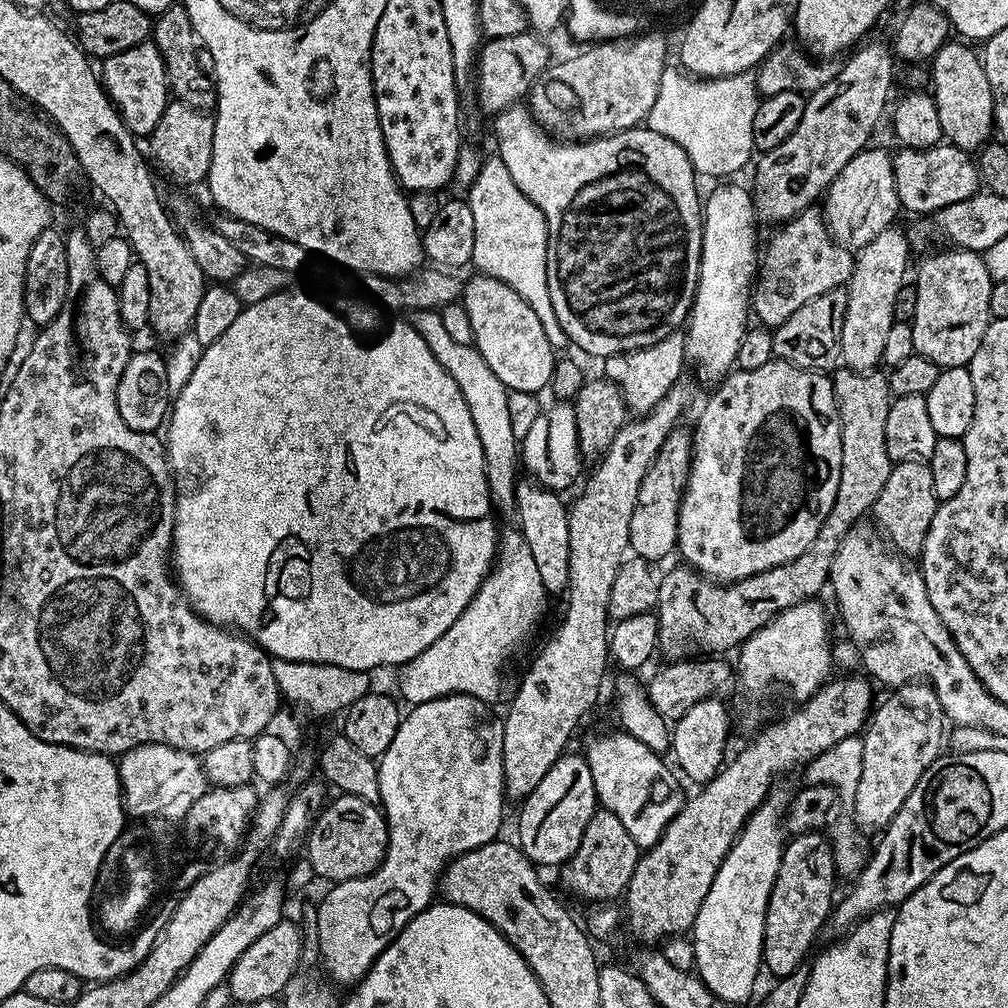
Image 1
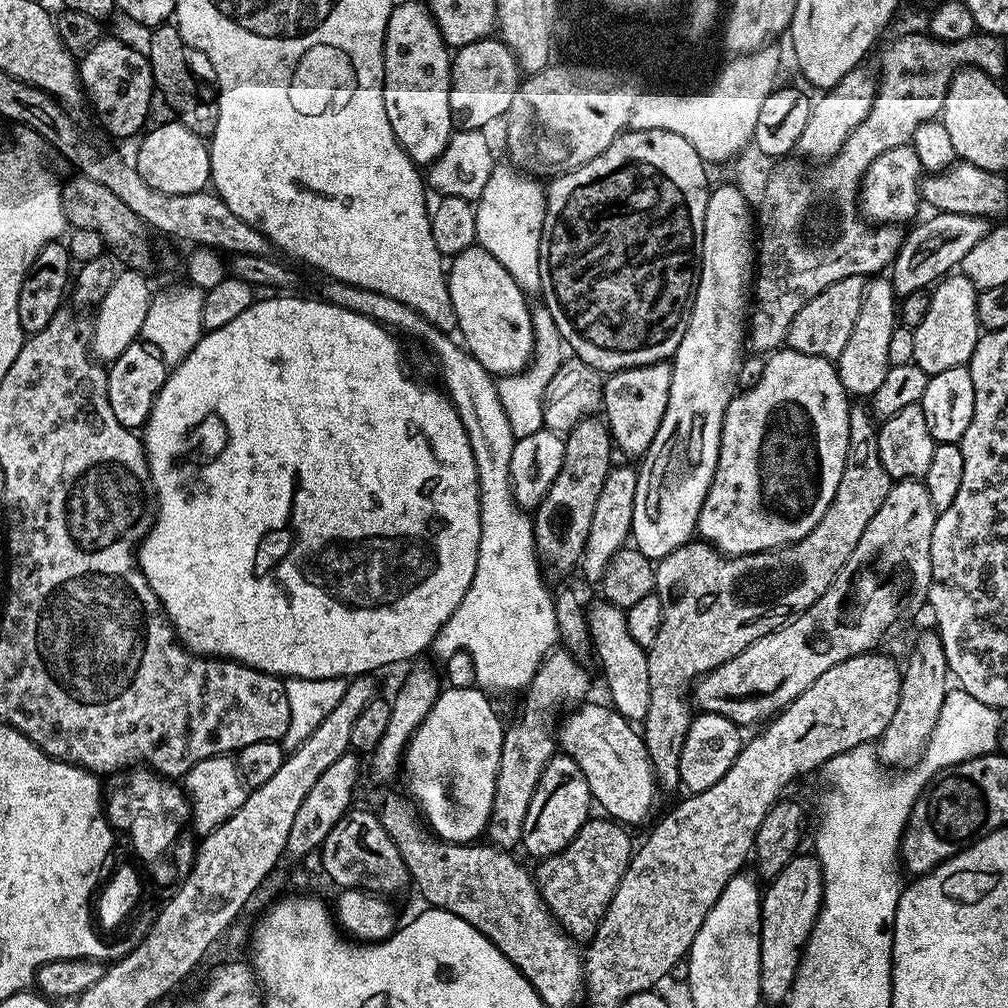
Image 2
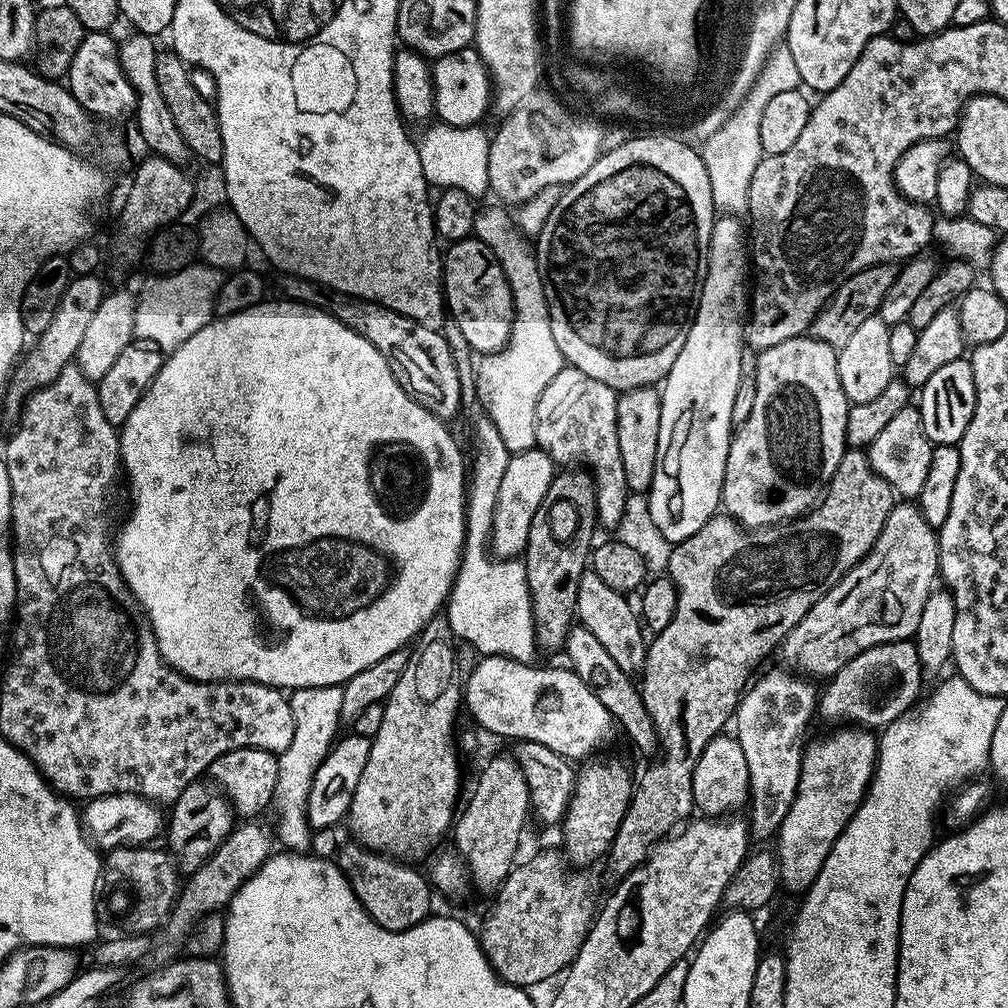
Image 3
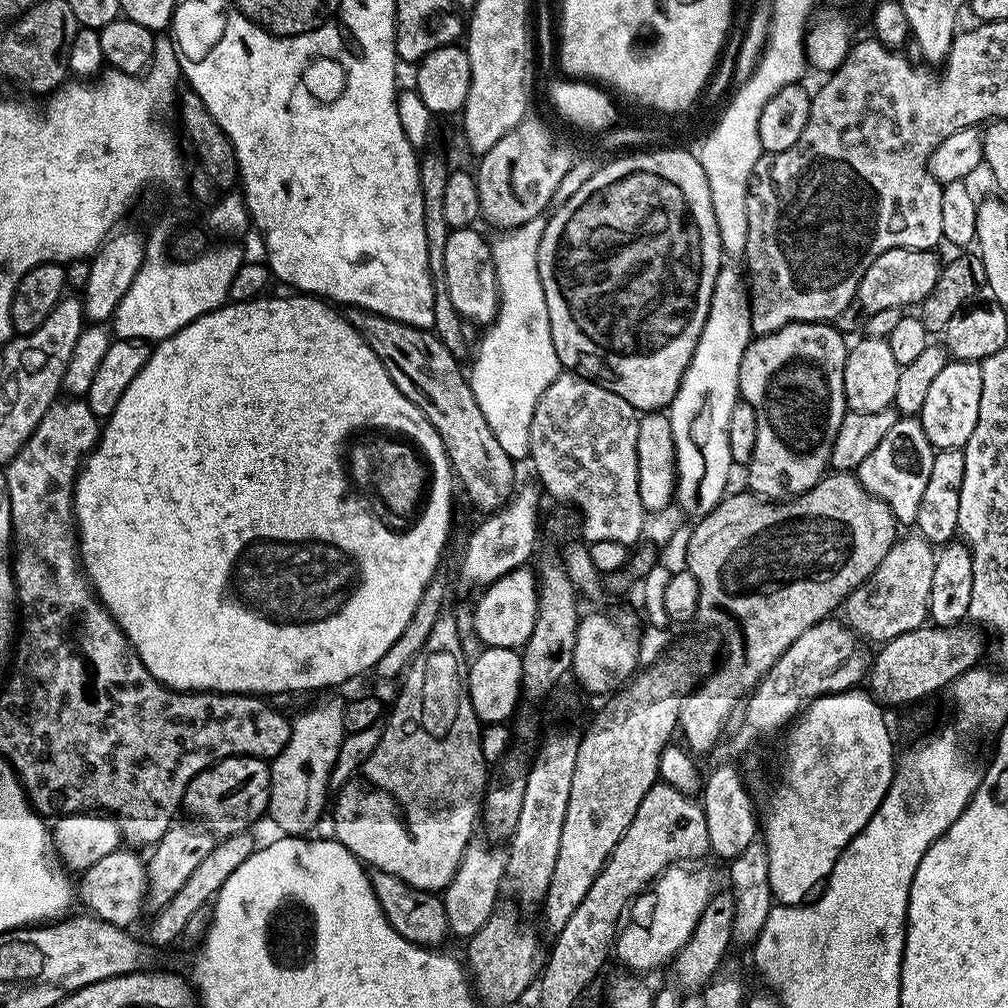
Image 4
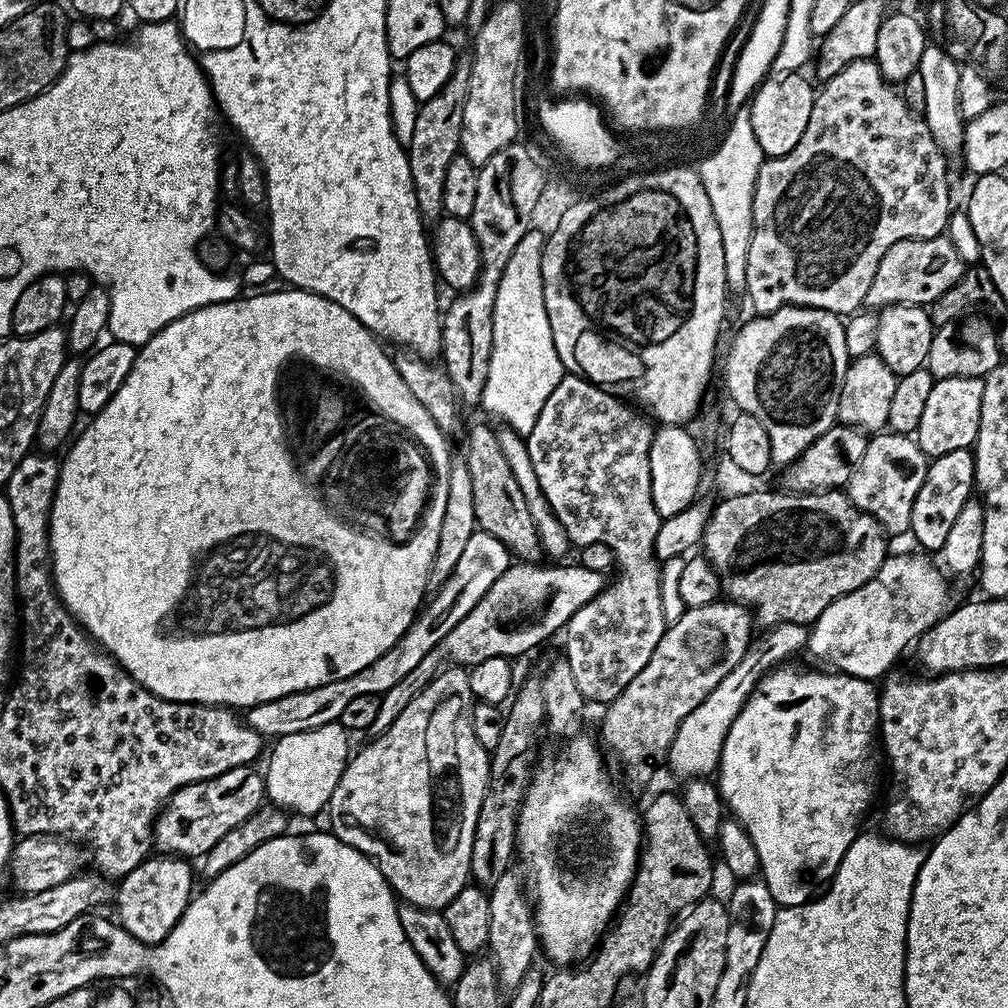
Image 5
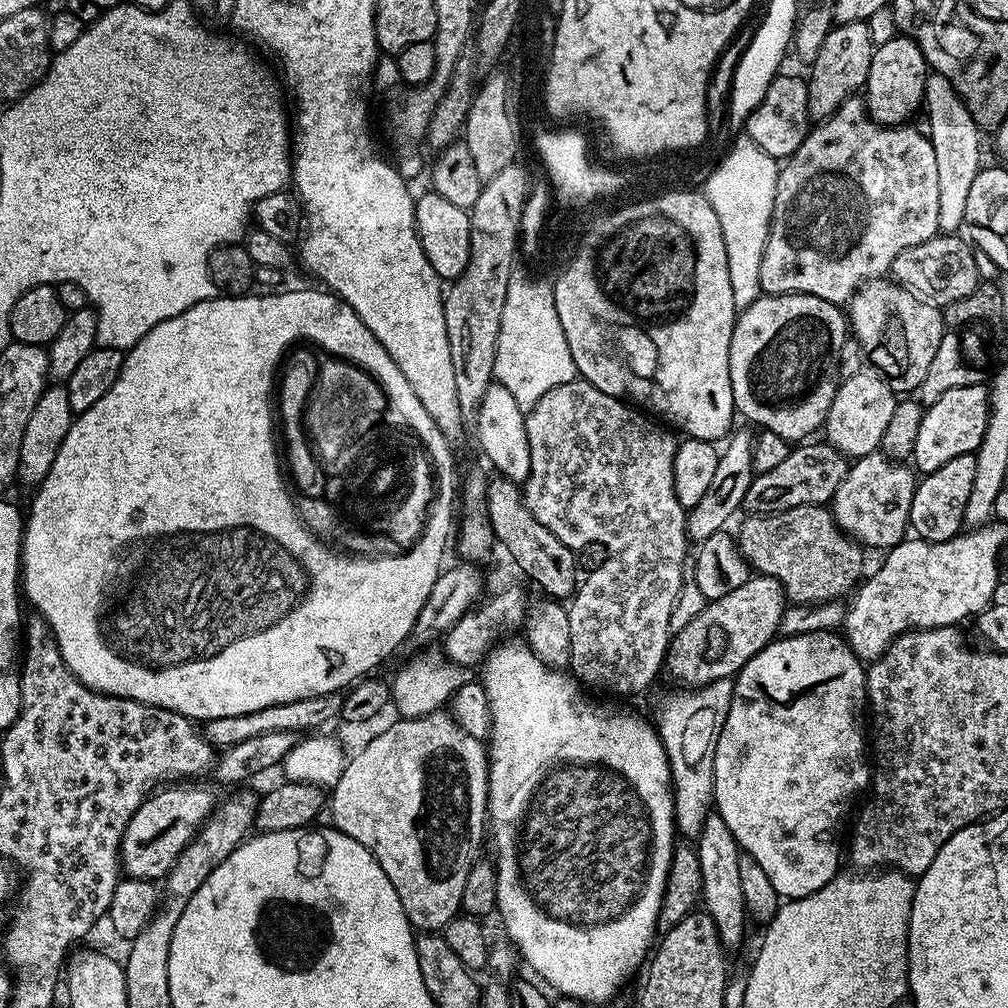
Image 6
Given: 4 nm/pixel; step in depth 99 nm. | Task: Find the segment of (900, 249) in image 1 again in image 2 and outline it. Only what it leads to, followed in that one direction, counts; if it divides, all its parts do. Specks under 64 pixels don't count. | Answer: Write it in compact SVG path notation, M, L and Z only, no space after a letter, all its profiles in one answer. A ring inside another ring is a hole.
M869 279L864 289L862 310L858 310L858 322L854 322L854 331L846 341L846 350L842 350L838 361L840 381L845 392L853 397L871 398L874 390L878 390L878 385L882 383L882 378L886 378L886 370L890 366L888 362L890 334L894 334L897 326L898 297L892 288L891 279Z

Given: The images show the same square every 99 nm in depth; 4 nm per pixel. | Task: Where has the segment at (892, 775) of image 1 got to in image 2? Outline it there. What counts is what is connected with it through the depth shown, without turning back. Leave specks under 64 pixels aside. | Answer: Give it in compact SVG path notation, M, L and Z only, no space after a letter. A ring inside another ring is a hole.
M929 630L917 638L916 645L908 656L908 665L903 665L898 706L894 709L894 718L890 718L890 726L886 726L878 741L881 765L892 770L903 770L920 759L930 734L934 734L934 722L938 722L942 702L949 690L950 673L940 633Z

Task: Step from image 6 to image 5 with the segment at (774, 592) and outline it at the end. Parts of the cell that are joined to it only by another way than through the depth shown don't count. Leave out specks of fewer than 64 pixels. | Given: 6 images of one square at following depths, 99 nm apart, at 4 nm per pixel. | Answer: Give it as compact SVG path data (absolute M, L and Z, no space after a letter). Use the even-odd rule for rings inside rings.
M717 598L712 604L685 608L684 613L676 621L669 623L662 634L661 641L654 649L650 662L642 667L637 676L621 694L603 710L604 721L600 724L600 732L604 735L603 743L616 751L620 764L624 767L624 776L632 784L648 784L659 764L663 765L668 759L668 751L674 742L674 734L678 734L678 726L682 726L682 718L694 710L726 674L736 671L738 662L748 654L753 643L752 628L754 617L743 604L734 604L727 598Z

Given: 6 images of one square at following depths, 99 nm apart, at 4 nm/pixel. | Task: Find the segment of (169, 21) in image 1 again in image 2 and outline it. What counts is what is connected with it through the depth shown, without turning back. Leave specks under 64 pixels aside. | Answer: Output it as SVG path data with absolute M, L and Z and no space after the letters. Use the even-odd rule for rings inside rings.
M165 22L156 25L147 33L148 48L146 55L152 71L152 82L155 91L164 99L166 107L175 114L186 130L194 130L194 134L210 138L218 126L218 110L213 101L203 100L200 97L200 88L196 85L196 76L188 65L189 49L186 47L182 34L177 30L175 23Z

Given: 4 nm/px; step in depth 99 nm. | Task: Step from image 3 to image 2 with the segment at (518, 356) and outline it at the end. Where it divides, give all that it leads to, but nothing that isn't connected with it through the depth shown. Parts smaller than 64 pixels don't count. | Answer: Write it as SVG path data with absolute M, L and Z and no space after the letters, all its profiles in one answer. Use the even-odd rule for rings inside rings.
M543 306L532 308L532 325L534 326L534 350L527 368L515 376L501 376L496 380L498 398L502 398L502 410L506 410L506 419L510 422L510 430L519 438L526 434L534 434L544 427L544 395L546 386L550 386L550 378L558 374L560 365L566 359L566 345L558 334L558 326L554 326L554 318L550 318L550 310Z

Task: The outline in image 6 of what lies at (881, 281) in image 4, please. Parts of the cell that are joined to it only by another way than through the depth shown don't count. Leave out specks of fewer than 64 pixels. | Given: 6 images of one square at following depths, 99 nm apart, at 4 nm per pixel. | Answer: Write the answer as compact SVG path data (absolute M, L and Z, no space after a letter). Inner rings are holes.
M937 234L926 242L918 242L918 246L902 250L902 254L898 254L892 263L891 279L930 304L943 306L958 302L958 298L964 298L982 282L975 266L973 245L967 239L960 238L956 234Z

